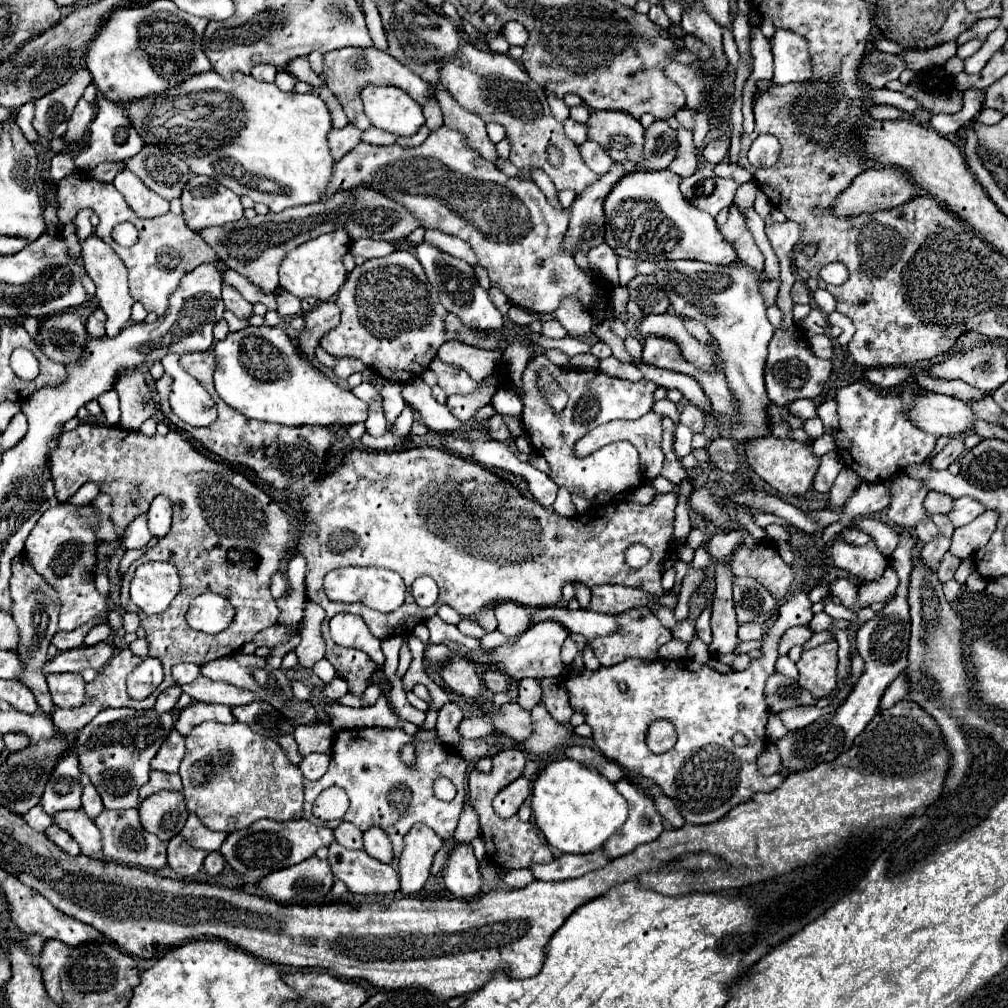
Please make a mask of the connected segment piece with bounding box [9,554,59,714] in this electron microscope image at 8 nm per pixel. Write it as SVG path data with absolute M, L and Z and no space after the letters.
M23 554L15 556L15 560L13 560L13 576L9 580L9 590L11 590L11 616L19 628L19 646L15 652L19 654L23 668L25 668L25 672L19 676L19 680L33 692L39 708L45 714L53 714L57 708L53 706L53 700L49 696L43 666L47 662L47 646L51 644L51 638L59 630L57 628L59 596L37 572L33 572L33 568L27 564Z

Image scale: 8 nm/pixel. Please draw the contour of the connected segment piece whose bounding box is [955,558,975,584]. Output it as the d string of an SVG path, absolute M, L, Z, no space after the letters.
M967 558L967 560L963 560L961 564L959 564L959 568L957 568L957 572L955 572L955 580L957 582L965 582L965 578L971 574L975 570L975 564L973 564L973 560L971 558Z

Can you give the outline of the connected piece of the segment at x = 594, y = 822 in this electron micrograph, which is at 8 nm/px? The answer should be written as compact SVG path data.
M561 758L549 762L535 778L533 782L533 796L531 796L531 810L535 816L537 828L543 832L545 840L565 854L583 854L593 852L603 846L603 842L613 836L623 822L627 820L627 802L623 796L615 790L615 784L611 784L605 776L599 776L595 768L583 766L571 758Z

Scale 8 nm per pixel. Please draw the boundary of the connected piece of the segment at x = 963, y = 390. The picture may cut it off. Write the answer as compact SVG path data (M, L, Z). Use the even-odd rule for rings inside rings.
M923 370L915 372L915 380L921 380L919 384L923 388L927 388L929 392L937 392L937 394L947 394L953 398L961 398L961 400L969 400L969 398L983 398L985 394L961 380L935 380L929 378Z

